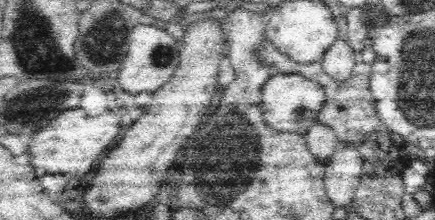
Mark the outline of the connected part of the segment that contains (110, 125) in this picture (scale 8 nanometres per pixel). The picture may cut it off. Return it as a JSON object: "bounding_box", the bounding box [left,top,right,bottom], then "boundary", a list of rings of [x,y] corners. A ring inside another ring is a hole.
{"bounding_box":[30,108,121,178],"boundary":[[[81,108],[67,110],[55,120],[51,136],[45,136],[41,130],[39,134],[30,137],[31,164],[35,168],[37,166],[45,168],[49,174],[71,174],[73,178],[83,178],[93,170],[101,154],[117,140],[119,132],[121,132],[119,118],[115,118],[111,112],[105,112],[101,116],[87,116]],[[53,152],[61,152],[61,154],[53,154]]]}

